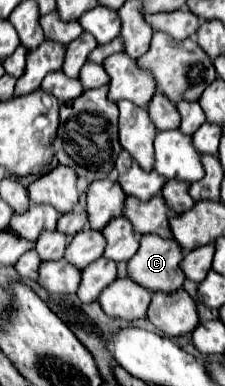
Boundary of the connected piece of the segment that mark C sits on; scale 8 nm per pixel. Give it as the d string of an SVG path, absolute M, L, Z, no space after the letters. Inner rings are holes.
M141 235L137 253L127 261L127 275L149 293L173 293L183 287L185 275L179 267L183 249L173 239Z

